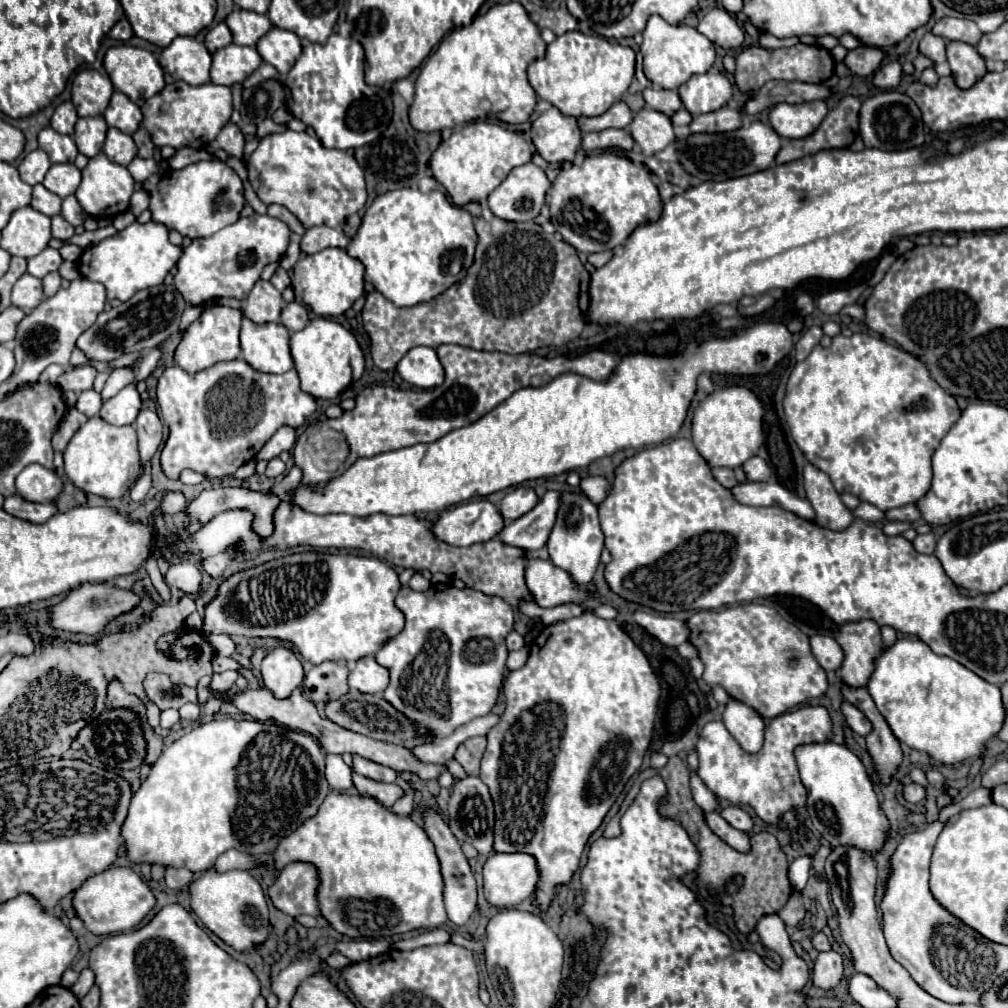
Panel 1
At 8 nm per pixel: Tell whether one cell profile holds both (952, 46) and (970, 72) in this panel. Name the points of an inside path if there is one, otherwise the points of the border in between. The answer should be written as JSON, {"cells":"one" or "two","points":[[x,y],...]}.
{"cells":"one","points":[[954,62]]}

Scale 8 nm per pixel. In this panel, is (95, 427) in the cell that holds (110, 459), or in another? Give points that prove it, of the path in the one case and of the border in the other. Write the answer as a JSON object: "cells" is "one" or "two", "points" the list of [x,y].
{"cells":"one","points":[[95,451]]}

